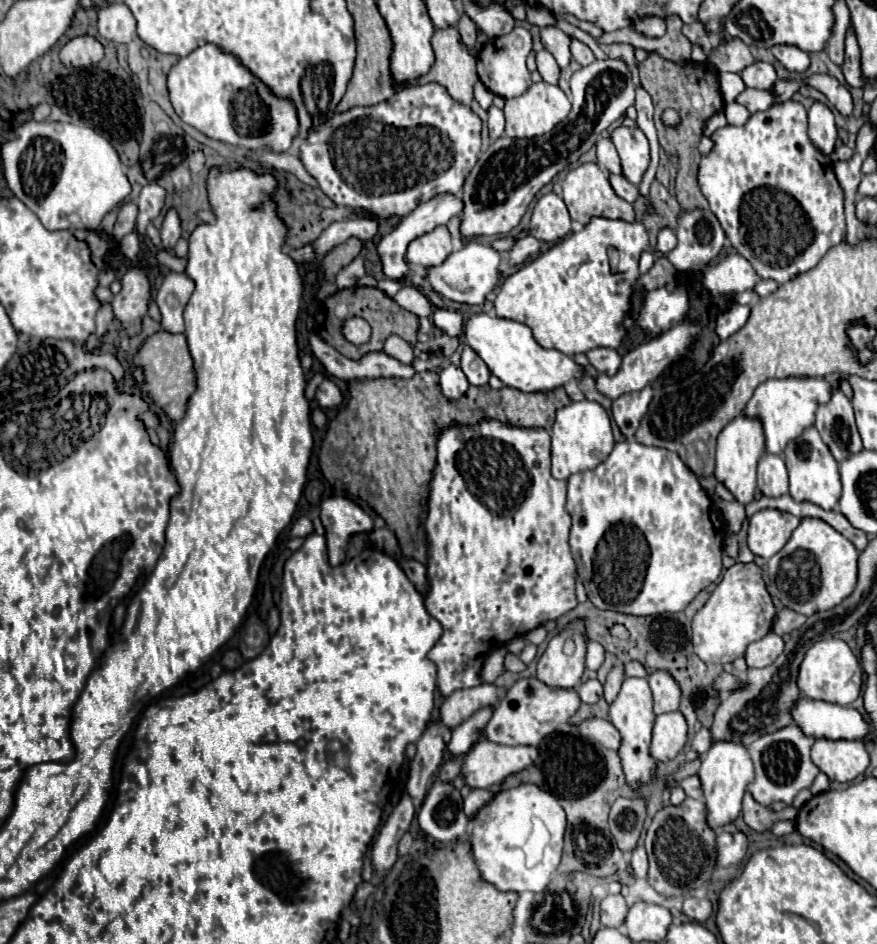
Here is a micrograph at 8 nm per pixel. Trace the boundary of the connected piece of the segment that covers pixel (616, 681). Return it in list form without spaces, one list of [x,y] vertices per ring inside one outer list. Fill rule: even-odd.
[[[616,664],[610,672],[608,672],[608,678],[606,678],[606,682],[604,682],[604,698],[606,698],[606,702],[612,702],[614,698],[616,698],[616,694],[618,694],[618,690],[620,690],[620,686],[622,686],[622,682],[624,682],[624,664]]]

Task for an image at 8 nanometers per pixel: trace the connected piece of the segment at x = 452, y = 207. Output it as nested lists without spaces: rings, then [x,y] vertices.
[[[434,196],[432,200],[428,200],[428,204],[420,204],[420,208],[416,208],[408,216],[404,216],[404,220],[390,234],[386,234],[378,244],[378,254],[380,254],[382,266],[384,266],[384,274],[392,280],[408,278],[412,274],[412,270],[410,270],[410,266],[406,264],[406,258],[404,258],[408,244],[414,238],[418,238],[426,232],[432,232],[436,226],[446,224],[452,216],[460,214],[460,208],[464,208],[464,204],[460,204],[460,196]]]

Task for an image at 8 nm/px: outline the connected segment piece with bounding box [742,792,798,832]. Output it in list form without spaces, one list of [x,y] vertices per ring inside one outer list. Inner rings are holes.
[[[750,792],[744,794],[744,802],[742,802],[742,816],[744,816],[744,822],[756,830],[756,832],[766,832],[770,830],[776,822],[780,820],[794,820],[798,814],[798,810],[794,806],[786,806],[784,810],[780,812],[772,812],[770,808],[766,806],[760,806]]]

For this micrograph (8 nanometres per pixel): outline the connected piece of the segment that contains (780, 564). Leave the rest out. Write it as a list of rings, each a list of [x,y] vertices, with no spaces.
[[[802,518],[800,526],[794,530],[786,546],[768,560],[766,572],[772,580],[772,590],[776,598],[786,608],[804,616],[812,616],[816,612],[838,606],[846,596],[852,594],[856,586],[856,562],[858,550],[848,538],[844,538],[824,520]]]

